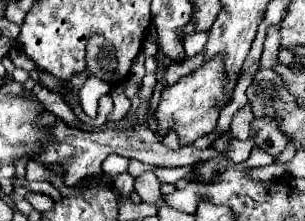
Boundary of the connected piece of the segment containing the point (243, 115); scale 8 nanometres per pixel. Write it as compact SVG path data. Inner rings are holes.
M248 102L248 104L246 104L244 108L240 108L240 110L234 114L234 118L232 118L234 136L236 136L236 130L238 130L238 138L250 136L250 122L252 122L252 118L254 118L254 114L252 114L252 106L250 106L250 102Z

